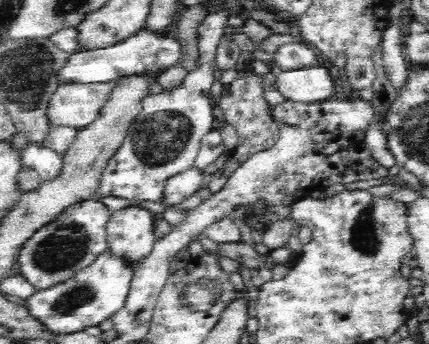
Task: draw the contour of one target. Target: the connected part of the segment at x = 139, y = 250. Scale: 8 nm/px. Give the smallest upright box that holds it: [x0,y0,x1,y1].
[106,204,155,263]

